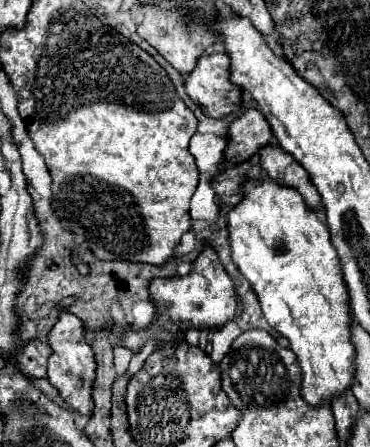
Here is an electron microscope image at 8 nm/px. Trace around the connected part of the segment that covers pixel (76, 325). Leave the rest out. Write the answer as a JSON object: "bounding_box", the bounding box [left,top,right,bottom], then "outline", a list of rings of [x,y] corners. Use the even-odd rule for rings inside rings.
{"bounding_box":[47,312,95,414],"outline":[[[61,312],[53,328],[49,330],[49,346],[53,352],[47,364],[47,380],[59,390],[61,398],[67,404],[71,404],[79,414],[91,414],[93,412],[91,384],[95,380],[95,360],[91,346],[85,340],[83,322],[69,312]]]}

